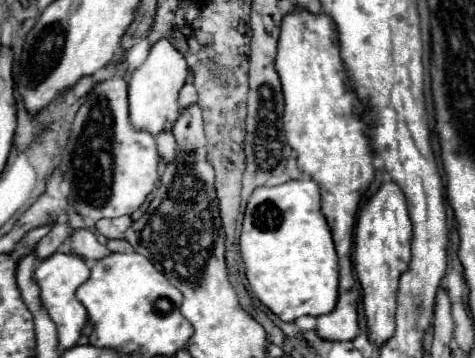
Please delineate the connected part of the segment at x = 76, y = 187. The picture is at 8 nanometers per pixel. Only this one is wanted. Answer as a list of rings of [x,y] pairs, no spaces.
[[[126,60],[116,64],[112,76],[106,80],[94,84],[94,88],[88,92],[86,102],[80,106],[74,118],[72,126],[72,136],[68,140],[68,166],[66,174],[70,176],[70,204],[74,210],[84,218],[98,222],[102,218],[118,218],[124,214],[132,214],[138,210],[148,194],[154,190],[154,186],[159,181],[158,173],[158,152],[156,152],[156,138],[148,132],[136,132],[128,120],[128,86],[126,86],[126,76],[128,66]]]

